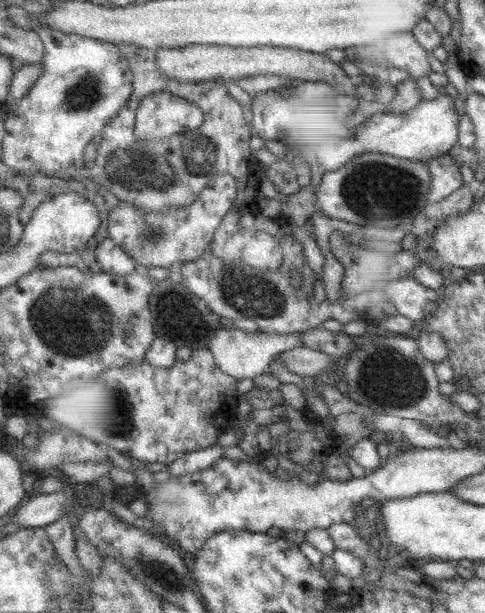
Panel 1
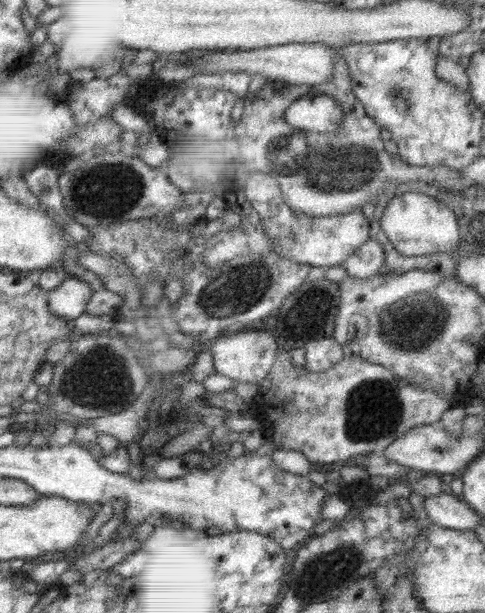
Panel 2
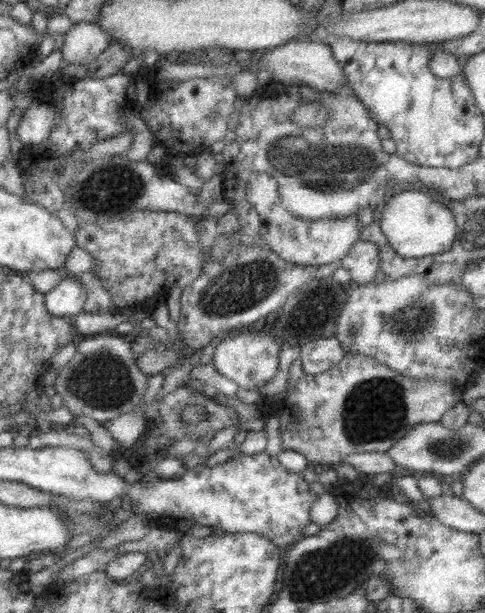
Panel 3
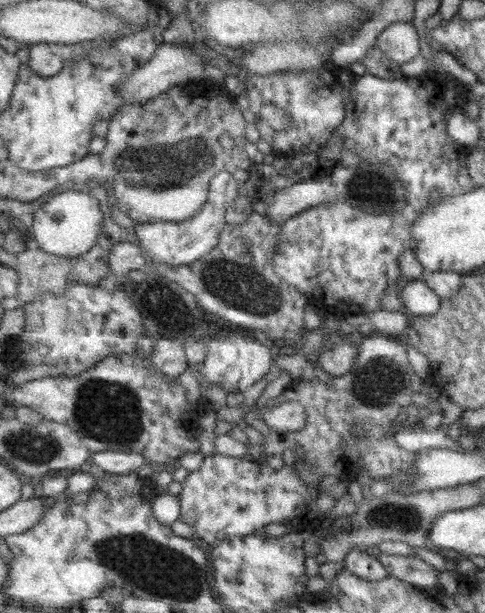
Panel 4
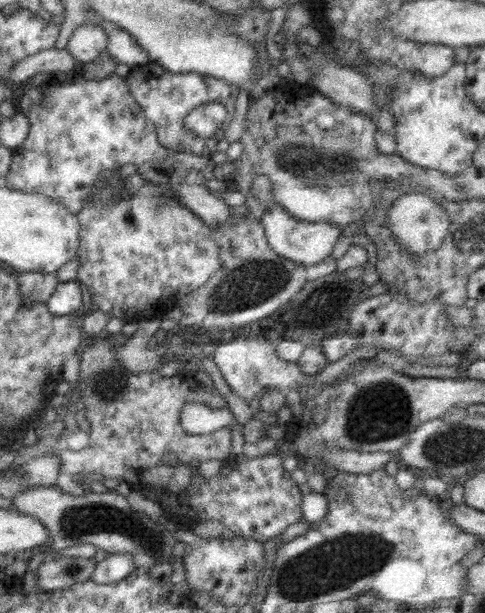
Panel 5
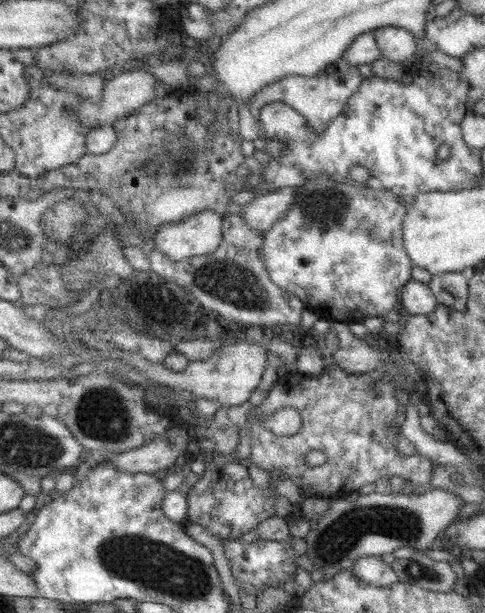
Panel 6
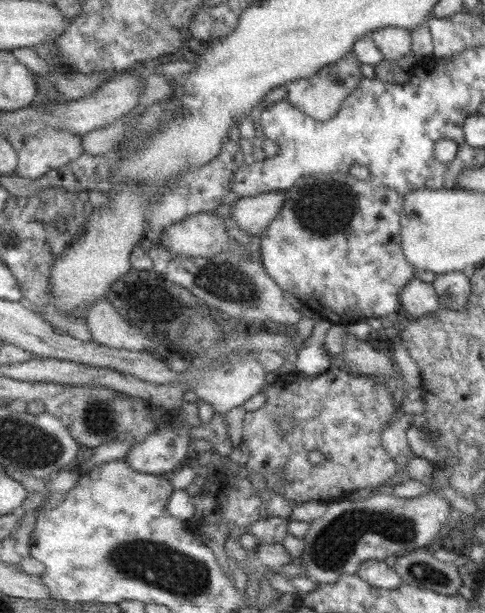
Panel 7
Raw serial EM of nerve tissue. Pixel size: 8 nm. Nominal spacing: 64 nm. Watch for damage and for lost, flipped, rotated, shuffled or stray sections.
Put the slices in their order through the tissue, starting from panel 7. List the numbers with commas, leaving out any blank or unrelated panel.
7, 6, 5, 4, 3, 2, 1

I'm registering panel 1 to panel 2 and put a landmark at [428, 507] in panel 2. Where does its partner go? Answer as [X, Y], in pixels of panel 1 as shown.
[56, 507]

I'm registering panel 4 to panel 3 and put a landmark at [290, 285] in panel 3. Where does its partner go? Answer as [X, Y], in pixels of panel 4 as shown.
[194, 285]

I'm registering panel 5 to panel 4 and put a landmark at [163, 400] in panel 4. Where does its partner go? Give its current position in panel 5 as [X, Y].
[321, 400]

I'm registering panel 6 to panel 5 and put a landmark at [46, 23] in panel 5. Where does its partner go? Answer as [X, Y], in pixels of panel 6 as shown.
[438, 23]

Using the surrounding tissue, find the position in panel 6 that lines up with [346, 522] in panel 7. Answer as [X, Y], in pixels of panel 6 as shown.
[346, 522]

